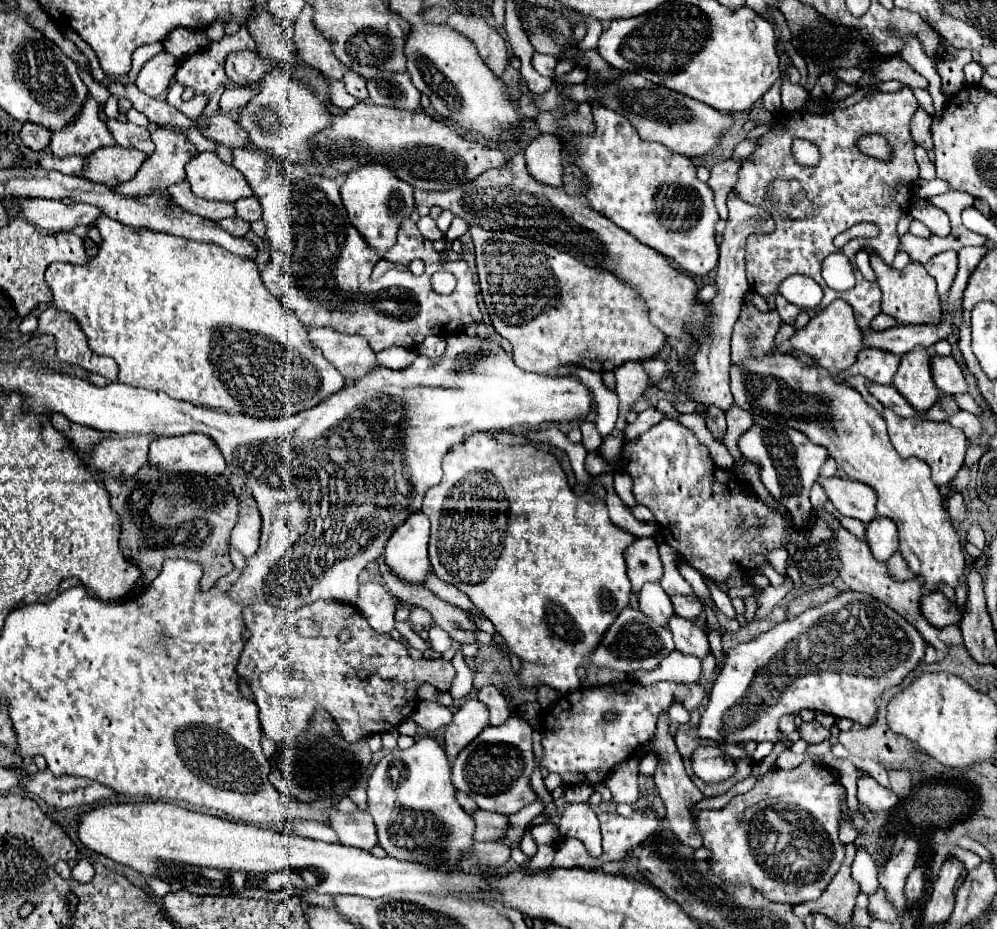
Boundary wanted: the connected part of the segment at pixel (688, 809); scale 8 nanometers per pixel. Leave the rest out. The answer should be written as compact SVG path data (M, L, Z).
M663 711L659 715L659 721L657 721L657 729L655 729L655 737L653 737L653 745L645 747L645 751L651 751L655 755L659 755L659 763L657 763L657 769L653 773L653 781L659 789L659 795L667 807L667 815L665 819L669 821L669 827L673 829L673 833L677 835L677 839L683 843L683 845L689 845L693 849L699 849L703 847L703 839L699 835L699 831L695 829L693 825L693 807L703 799L703 793L693 785L693 781L689 779L689 775L685 773L685 767L683 767L683 759L675 747L675 741L673 741L673 735L669 731L669 713Z

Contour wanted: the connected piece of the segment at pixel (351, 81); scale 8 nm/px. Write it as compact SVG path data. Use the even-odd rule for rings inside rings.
M305 5L305 9L301 11L295 23L293 41L295 41L301 61L309 67L319 69L329 79L343 81L349 95L357 97L359 101L367 101L369 95L365 89L365 79L357 75L355 71L351 71L349 67L345 67L343 63L339 63L339 59L335 59L335 55L331 53L329 41L313 27L311 15L313 15L313 7Z

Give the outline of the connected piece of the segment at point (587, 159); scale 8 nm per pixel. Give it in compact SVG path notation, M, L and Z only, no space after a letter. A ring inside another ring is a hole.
M593 105L593 117L595 117L597 131L595 131L593 135L575 135L575 147L579 149L579 153L575 155L575 163L581 167L581 171L587 175L587 181L589 181L589 185L587 185L587 189L585 189L585 199L587 199L587 203L589 203L589 207L595 209L597 213L605 215L607 219L611 219L611 221L617 223L619 227L625 227L625 231L631 233L637 241L643 241L647 247L651 247L651 249L655 249L657 253L661 253L661 255L673 259L675 263L679 263L687 273L691 273L691 275L707 275L707 273L711 273L711 271L717 267L717 261L719 261L719 247L717 247L717 243L715 243L715 223L719 221L719 215L717 215L717 209L715 209L715 205L713 205L713 191L711 191L709 185L705 185L705 183L701 183L701 181L697 179L697 175L695 175L697 167L693 165L693 161L691 161L689 157L685 157L685 155L677 155L677 153L669 151L667 147L663 147L663 145L659 145L659 143L641 141L639 135L635 133L635 127L633 127L627 119L623 119L623 115L619 115L619 113L615 113L615 111L607 109L607 107Z

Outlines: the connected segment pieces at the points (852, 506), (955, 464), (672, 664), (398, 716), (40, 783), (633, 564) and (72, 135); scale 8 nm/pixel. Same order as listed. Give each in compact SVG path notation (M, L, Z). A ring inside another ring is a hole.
M819 477L817 483L825 489L829 501L839 509L839 513L859 519L865 525L877 517L877 495L865 483L841 477Z
M885 407L883 419L887 421L889 439L895 447L895 451L901 457L917 457L917 459L925 461L933 471L933 481L937 487L947 485L957 475L957 471L961 469L961 465L965 461L965 451L967 451L967 437L963 435L963 431L951 427L947 421L935 423L935 421L917 419L917 417L905 419L905 417L895 415L889 407Z
M673 651L667 655L661 665L653 671L635 671L631 673L631 679L641 685L653 685L657 681L671 681L671 683L695 683L699 679L699 659L691 655L683 655L679 651Z
M315 601L315 603L303 605L293 611L293 613L287 613L287 615L281 615L281 609L279 609L279 607L271 607L271 605L251 605L251 607L245 607L245 609L243 609L243 619L245 619L245 627L251 631L251 639L245 643L245 649L243 649L241 659L239 659L239 665L237 665L237 673L239 673L241 677L245 677L245 679L251 683L251 691L253 691L255 703L257 703L257 707L259 707L259 719L261 719L263 731L265 731L277 745L279 745L281 741L285 741L285 739L297 737L297 735L301 735L303 731L307 731L311 713L313 713L317 707L321 707L321 709L325 709L325 711L329 711L329 713L333 715L333 719L339 727L341 736L349 743L355 743L359 741L359 739L365 739L365 737L369 737L369 735L373 735L373 733L385 733L385 731L389 731L391 727L397 727L399 723L403 723L403 721L415 711L415 707L417 707L419 701L421 701L419 695L417 695L419 685L431 683L439 693L445 693L445 691L449 691L449 687L451 687L451 683L453 683L453 679L455 679L455 667L453 667L449 661L443 661L443 659L417 659L417 661L415 661L415 659L407 653L407 649L405 649L397 639L394 639L389 634L377 634L376 631L373 631L373 629L369 627L369 623L359 615L359 611L357 611L353 605L349 605L349 603ZM305 617L315 619L315 621L319 623L321 631L319 631L319 627L317 627L313 621L307 621ZM343 627L347 627L347 629L351 631L351 641L349 641L349 643L341 643L341 641L337 639L337 633L339 633Z
M47 769L33 773L31 779L27 777L23 789L27 793L41 797L47 805L53 805L57 809L89 805L105 797L117 795L113 789L97 781L83 779L83 777L53 777L51 771Z
M637 537L627 549L625 549L625 563L627 563L627 575L633 585L633 593L639 593L643 583L647 581L659 581L663 575L661 557L657 551L657 543L651 537Z
M89 97L77 119L51 137L49 151L53 157L61 159L71 155L89 155L99 147L115 145L115 139L111 139L111 133L99 119L97 109L99 105L93 101L93 97Z

